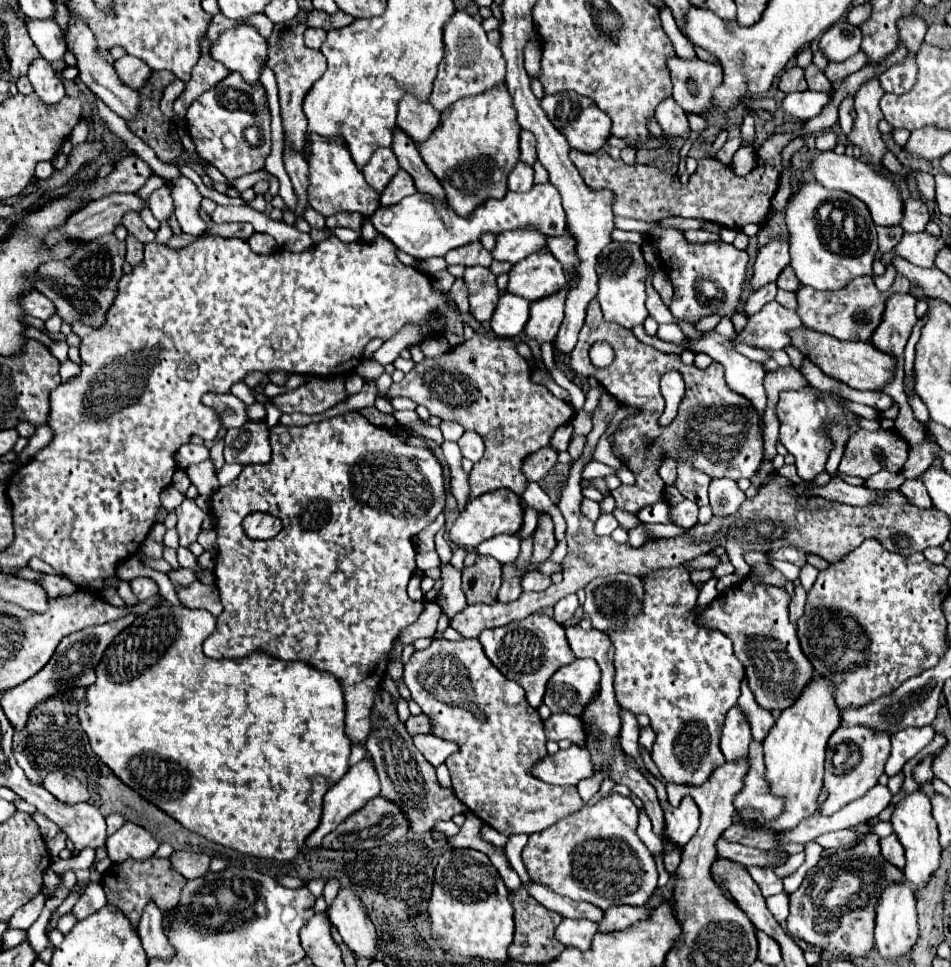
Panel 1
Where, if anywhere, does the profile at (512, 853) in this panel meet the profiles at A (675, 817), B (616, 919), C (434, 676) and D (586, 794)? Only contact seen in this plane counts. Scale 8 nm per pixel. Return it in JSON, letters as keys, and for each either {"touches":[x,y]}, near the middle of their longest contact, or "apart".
{"A":"apart","B":"apart","C":{"touches":[518,833]},"D":"apart"}

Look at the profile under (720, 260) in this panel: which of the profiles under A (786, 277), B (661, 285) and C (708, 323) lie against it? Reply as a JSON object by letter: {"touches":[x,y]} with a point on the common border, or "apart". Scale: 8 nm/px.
{"A":"apart","B":{"touches":[671,285]},"C":{"touches":[708,314]}}

